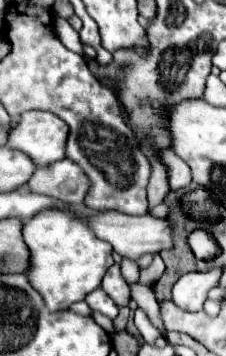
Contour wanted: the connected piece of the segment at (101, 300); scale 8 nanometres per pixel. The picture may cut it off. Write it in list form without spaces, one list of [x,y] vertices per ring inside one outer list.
[[[96,288],[94,292],[90,292],[86,296],[86,304],[96,310],[96,312],[102,312],[104,316],[108,318],[116,318],[118,316],[118,306],[112,302],[112,298],[102,290],[102,288]]]

